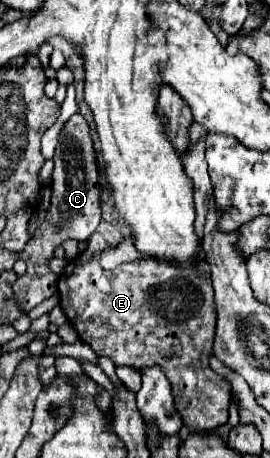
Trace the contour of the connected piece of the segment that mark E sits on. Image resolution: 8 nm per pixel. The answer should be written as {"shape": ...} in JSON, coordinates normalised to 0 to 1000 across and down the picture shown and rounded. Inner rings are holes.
{"shape":[[[374,483],[374,491],[359,496],[359,509],[344,509],[344,517],[330,517],[330,526],[315,531],[315,548],[293,552],[270,570],[248,574],[241,592],[226,596],[219,605],[219,653],[226,653],[226,675],[241,679],[256,705],[270,705],[270,714],[285,718],[300,745],[330,749],[344,758],[344,766],[367,775],[367,779],[404,779],[433,801],[448,797],[470,797],[470,801],[493,801],[500,810],[522,810],[522,806],[544,806],[552,797],[589,797],[596,810],[611,814],[611,823],[626,828],[633,845],[641,845],[641,867],[648,867],[648,889],[663,897],[663,906],[678,910],[678,924],[693,932],[707,932],[707,941],[781,941],[826,924],[841,924],[848,906],[841,906],[841,893],[848,893],[848,871],[856,871],[856,858],[848,858],[848,832],[833,832],[819,819],[804,819],[781,797],[774,797],[774,779],[789,771],[789,731],[796,731],[796,662],[789,662],[789,627],[781,627],[781,614],[774,614],[774,579],[759,570],[737,574],[737,587],[759,596],[752,605],[737,605],[722,592],[707,587],[678,587],[678,583],[641,583],[641,579],[611,579],[596,570],[574,570],[574,566],[507,566],[507,570],[478,570],[478,574],[456,574],[441,579],[433,587],[419,592],[389,592],[374,587],[367,579],[367,566],[374,566],[374,552],[389,544],[426,544],[433,535],[448,531],[448,509],[396,483]]]}

